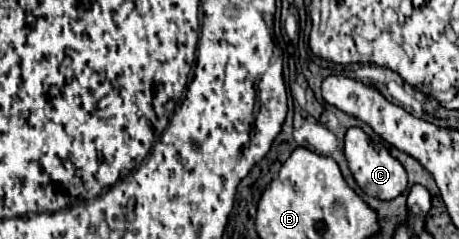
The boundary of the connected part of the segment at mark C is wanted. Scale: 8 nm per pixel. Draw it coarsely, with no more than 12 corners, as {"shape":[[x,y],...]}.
{"shape":[[361,128],[343,144],[365,194],[393,200],[407,188],[405,168]]}

